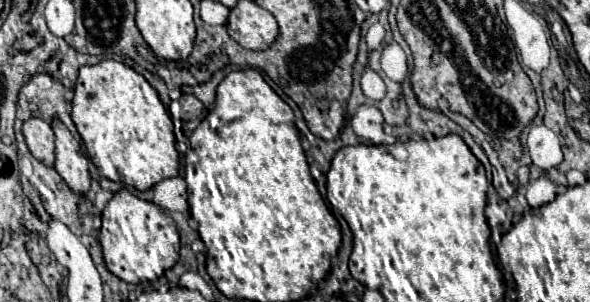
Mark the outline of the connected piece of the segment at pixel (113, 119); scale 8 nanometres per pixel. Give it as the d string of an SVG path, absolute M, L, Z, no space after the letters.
M102 60L94 66L82 66L80 68L80 76L78 76L78 82L74 86L74 98L72 98L72 122L76 124L78 128L78 134L82 136L84 140L84 146L86 146L86 152L92 160L92 164L100 170L102 176L106 176L108 180L114 180L114 182L122 182L126 186L132 186L136 190L150 190L154 184L158 184L160 180L164 178L174 178L174 176L179 175L179 158L181 155L179 152L176 152L176 139L174 135L174 125L168 110L164 108L164 104L160 102L158 98L158 92L146 82L146 78L142 74L138 74L134 68L130 68L128 64L124 62L118 62L118 60Z

